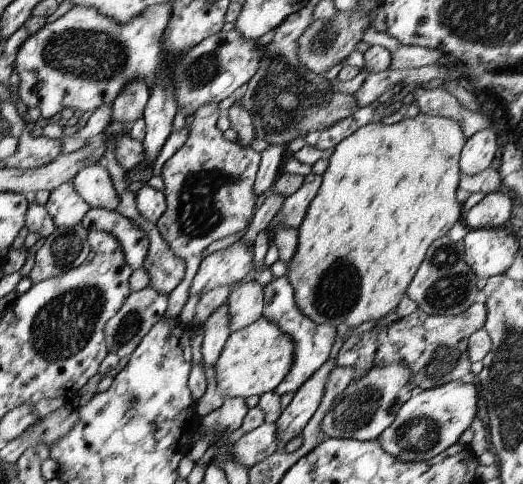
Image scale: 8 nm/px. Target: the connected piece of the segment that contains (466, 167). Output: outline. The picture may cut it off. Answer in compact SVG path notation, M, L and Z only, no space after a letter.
M484 127L482 131L474 133L470 139L464 141L462 151L460 151L460 175L478 175L484 173L490 167L490 161L496 155L496 137L494 129Z

